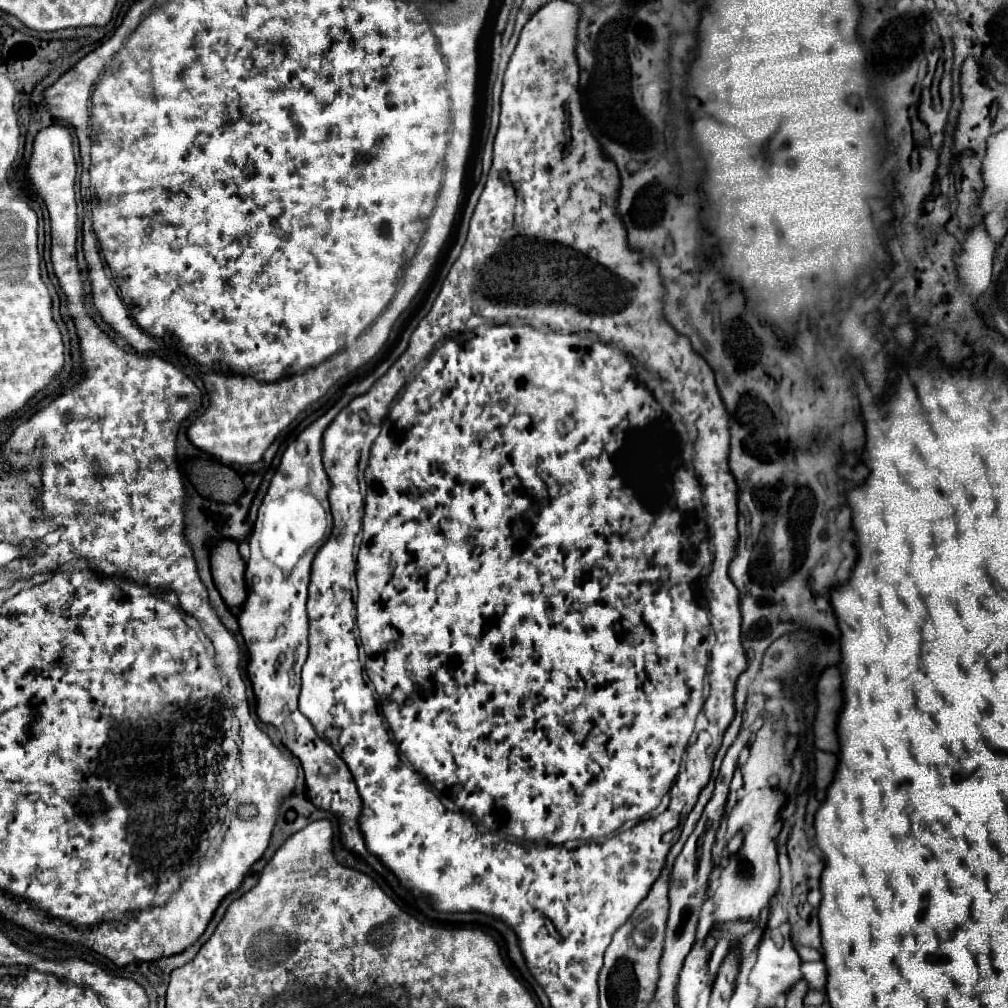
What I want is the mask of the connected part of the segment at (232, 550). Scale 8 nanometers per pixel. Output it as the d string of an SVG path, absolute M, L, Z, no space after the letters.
M234 539L218 541L210 551L210 571L214 585L230 609L238 609L246 599L244 561Z

